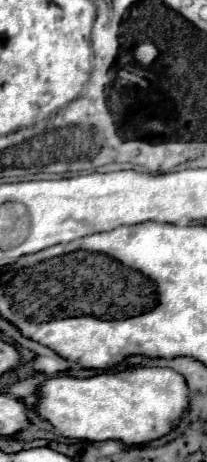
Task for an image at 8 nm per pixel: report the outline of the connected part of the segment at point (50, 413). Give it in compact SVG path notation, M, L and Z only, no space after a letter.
M122 369L112 373L94 375L88 379L76 379L76 377L50 377L38 385L38 403L36 413L50 421L54 429L60 431L60 435L70 439L82 439L82 441L106 441L106 439L120 439L128 445L134 443L146 443L152 439L158 439L168 433L168 427L172 427L182 411L188 407L188 387L182 377L178 377L170 369Z

